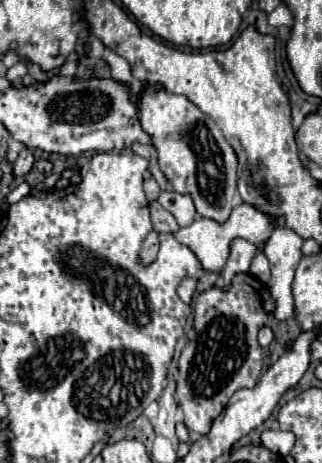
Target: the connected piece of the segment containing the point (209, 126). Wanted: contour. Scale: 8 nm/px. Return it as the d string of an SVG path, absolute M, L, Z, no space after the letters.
M107 48L103 58L111 68L111 76L129 80L133 92L139 96L141 128L151 136L151 144L159 154L159 168L173 184L173 190L179 194L189 194L201 218L211 218L219 224L229 220L233 210L233 196L237 190L237 156L223 138L217 124L185 96L149 88L147 82L133 78L127 68L129 62L117 56L113 50Z

